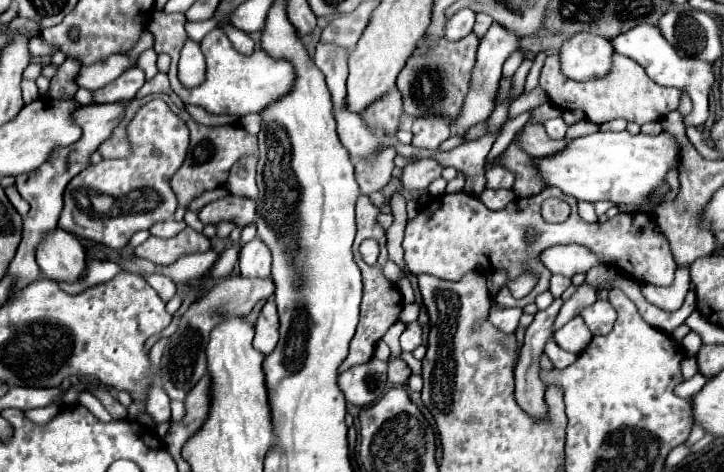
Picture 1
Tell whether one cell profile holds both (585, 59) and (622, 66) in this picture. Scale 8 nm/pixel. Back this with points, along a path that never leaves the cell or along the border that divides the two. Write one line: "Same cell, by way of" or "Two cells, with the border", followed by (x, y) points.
Two cells, with the border (557, 54), (561, 75), (573, 81), (589, 82), (608, 74), (612, 68), (614, 52)

